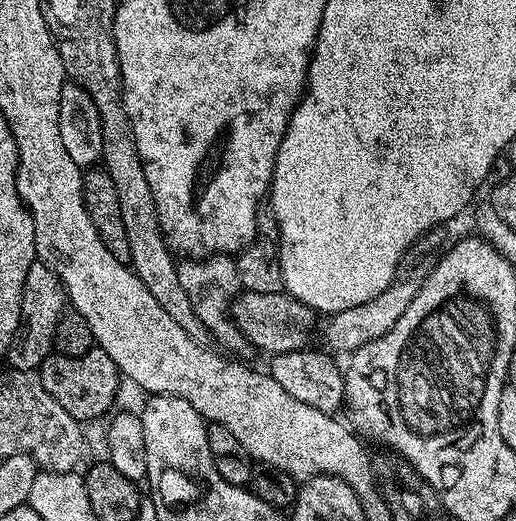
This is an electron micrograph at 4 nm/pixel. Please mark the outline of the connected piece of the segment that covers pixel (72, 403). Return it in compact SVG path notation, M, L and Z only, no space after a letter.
M93 346L80 356L49 355L37 371L53 402L61 405L65 414L69 414L74 420L86 422L95 420L98 416L106 417L116 407L115 395L119 392L121 373L113 358L109 358L109 354L105 354L105 350L98 346Z

